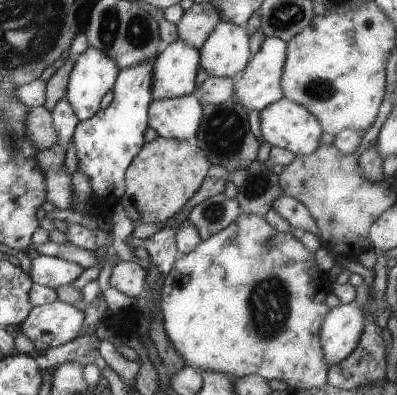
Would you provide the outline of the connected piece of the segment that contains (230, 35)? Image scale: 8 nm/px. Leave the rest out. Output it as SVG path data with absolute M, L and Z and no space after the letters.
M222 20L199 51L200 64L210 77L228 78L243 72L253 56L246 28Z

